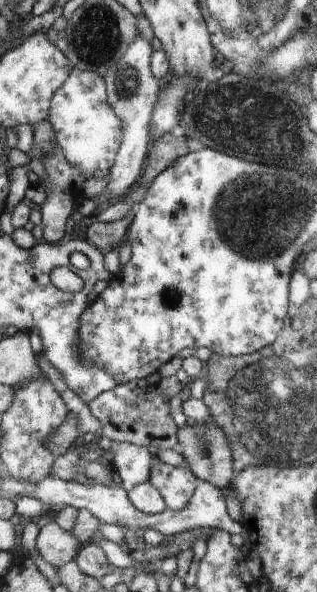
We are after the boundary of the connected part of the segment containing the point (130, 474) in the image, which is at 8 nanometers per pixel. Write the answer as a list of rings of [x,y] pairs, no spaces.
[[[117,440],[106,445],[113,452],[116,479],[127,492],[148,481],[151,466],[156,461],[152,450]]]

